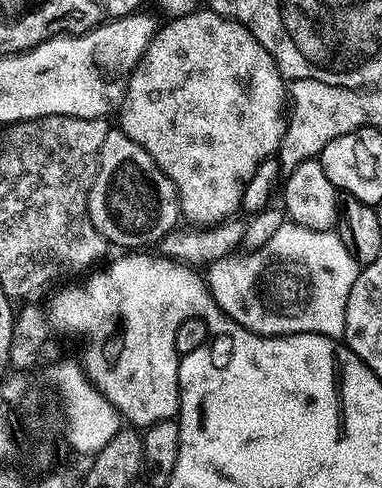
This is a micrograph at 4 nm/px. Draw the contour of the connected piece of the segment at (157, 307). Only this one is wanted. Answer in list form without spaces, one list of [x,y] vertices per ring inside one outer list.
[[[148,252],[125,254],[128,255],[116,259],[111,266],[103,265],[95,269],[82,280],[87,282],[79,281],[67,285],[70,286],[67,290],[60,291],[54,304],[54,314],[52,310],[52,318],[58,321],[60,329],[90,338],[90,347],[86,350],[84,361],[84,370],[90,381],[117,407],[127,423],[138,428],[149,428],[156,422],[171,421],[178,413],[180,356],[176,352],[176,328],[180,328],[184,320],[202,312],[205,306],[213,307],[215,301],[210,295],[207,279],[203,275],[201,278],[197,269],[165,256],[152,258]]]

